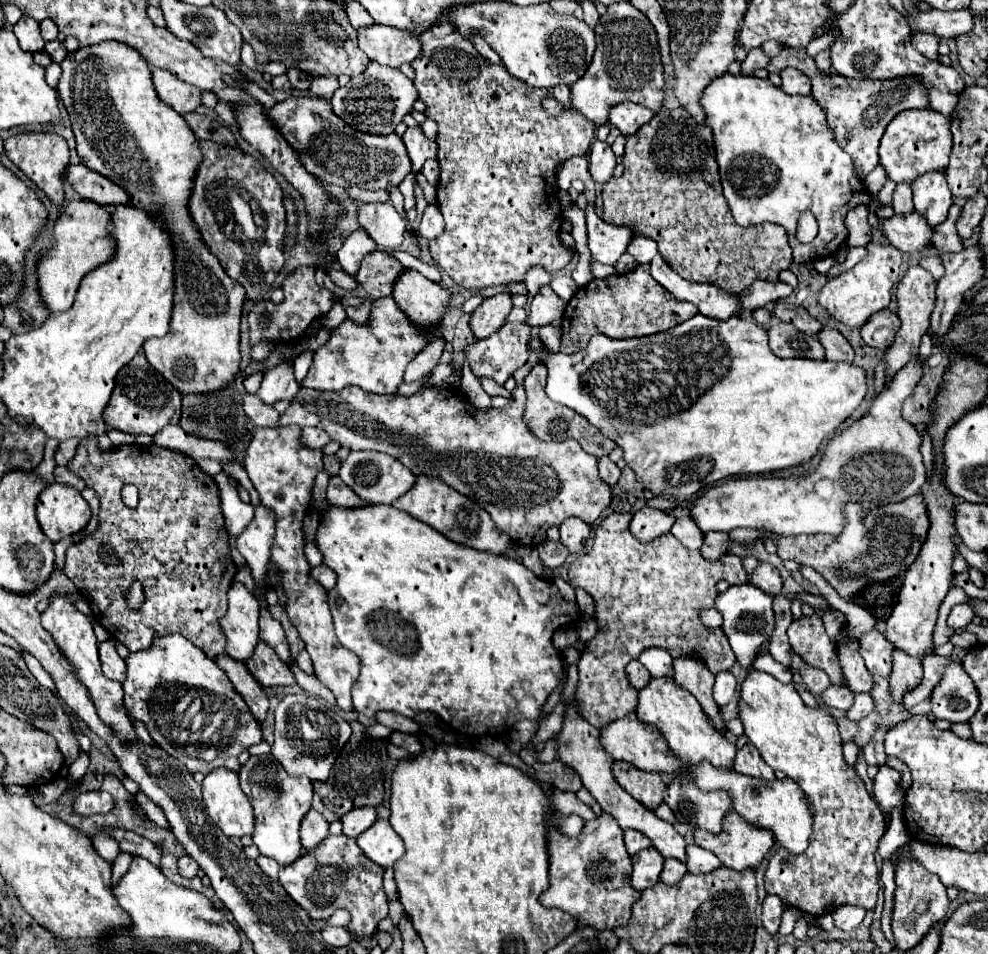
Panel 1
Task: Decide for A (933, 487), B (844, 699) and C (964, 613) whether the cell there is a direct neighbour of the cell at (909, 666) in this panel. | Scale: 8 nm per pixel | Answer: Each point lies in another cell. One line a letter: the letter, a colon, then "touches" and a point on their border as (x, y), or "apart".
A: touches (907, 654)
B: apart
C: apart

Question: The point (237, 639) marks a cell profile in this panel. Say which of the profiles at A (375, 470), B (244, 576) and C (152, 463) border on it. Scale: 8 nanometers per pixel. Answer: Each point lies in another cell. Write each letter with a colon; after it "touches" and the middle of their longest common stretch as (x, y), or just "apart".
A: apart
B: touches (244, 585)
C: touches (223, 615)

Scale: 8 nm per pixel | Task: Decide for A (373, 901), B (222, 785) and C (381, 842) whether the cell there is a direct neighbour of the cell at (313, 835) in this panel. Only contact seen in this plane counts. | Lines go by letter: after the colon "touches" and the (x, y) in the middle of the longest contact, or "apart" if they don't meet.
A: touches (317, 844)
B: apart
C: apart

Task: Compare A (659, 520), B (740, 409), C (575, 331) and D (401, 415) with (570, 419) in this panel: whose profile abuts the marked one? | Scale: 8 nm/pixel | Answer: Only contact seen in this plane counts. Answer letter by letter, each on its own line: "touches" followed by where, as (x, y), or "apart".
A: apart
B: touches (572, 409)
C: apart
D: touches (553, 440)

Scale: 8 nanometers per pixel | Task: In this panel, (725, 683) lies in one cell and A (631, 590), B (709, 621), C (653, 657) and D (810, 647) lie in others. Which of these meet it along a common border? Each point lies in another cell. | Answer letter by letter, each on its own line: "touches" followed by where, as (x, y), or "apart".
A: touches (724, 670)
B: apart
C: apart
D: apart

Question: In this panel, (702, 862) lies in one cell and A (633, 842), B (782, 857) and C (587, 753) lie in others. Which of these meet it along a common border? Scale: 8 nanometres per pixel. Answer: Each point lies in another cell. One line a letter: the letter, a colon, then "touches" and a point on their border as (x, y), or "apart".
A: apart
B: apart
C: touches (685, 853)

